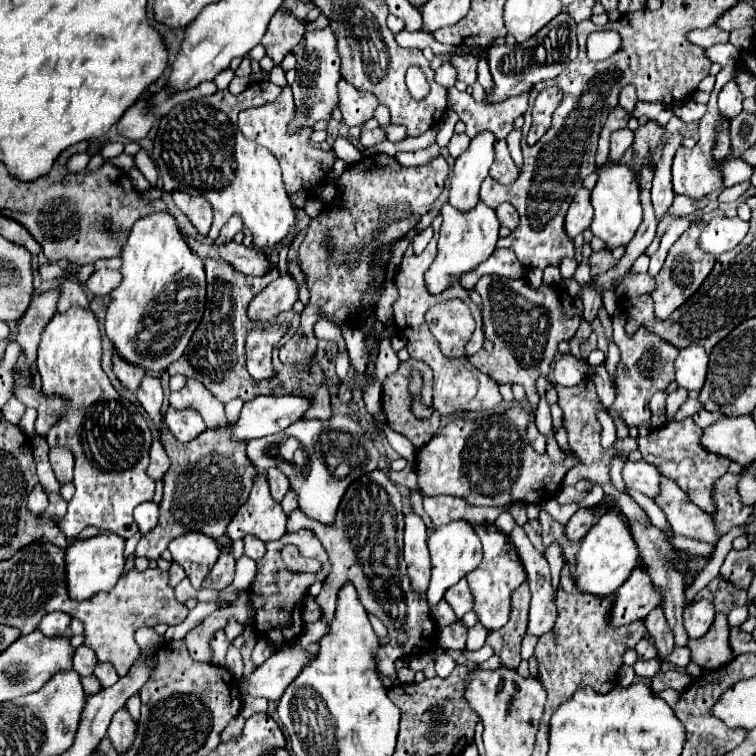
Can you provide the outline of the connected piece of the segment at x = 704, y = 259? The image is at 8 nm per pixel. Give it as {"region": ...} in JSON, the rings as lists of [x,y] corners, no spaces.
{"region":[[[692,223],[690,229],[686,229],[678,237],[678,241],[668,251],[668,257],[666,257],[660,273],[654,277],[656,279],[656,293],[650,293],[650,297],[654,299],[658,319],[668,319],[668,315],[672,311],[676,311],[692,293],[696,293],[696,289],[702,285],[702,281],[712,271],[712,265],[716,259],[698,247],[698,239],[700,239],[700,233],[704,231],[704,225],[706,223]]]}

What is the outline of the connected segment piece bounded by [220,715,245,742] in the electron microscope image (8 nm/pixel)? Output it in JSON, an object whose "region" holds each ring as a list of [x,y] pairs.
{"region":[[[238,715],[235,717],[220,735],[222,742],[228,742],[230,739],[238,736],[244,728],[245,719]]]}

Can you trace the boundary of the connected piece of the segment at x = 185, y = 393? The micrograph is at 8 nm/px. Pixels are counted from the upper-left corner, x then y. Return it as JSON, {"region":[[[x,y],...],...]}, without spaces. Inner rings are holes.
{"region":[[[188,379],[184,389],[170,393],[170,407],[198,411],[204,417],[208,429],[218,429],[228,425],[224,415],[224,405],[196,379]]]}

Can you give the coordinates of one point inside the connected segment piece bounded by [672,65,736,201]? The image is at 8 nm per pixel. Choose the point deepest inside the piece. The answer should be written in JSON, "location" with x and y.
{"location":[693,174]}

